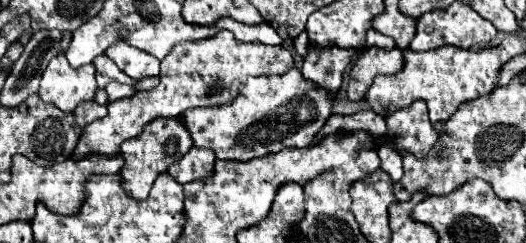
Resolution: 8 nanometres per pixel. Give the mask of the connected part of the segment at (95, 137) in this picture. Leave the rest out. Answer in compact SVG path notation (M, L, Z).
M227 30L207 40L177 44L171 50L171 54L165 60L161 60L161 74L159 74L161 82L153 90L143 90L131 98L121 98L111 102L107 106L107 116L91 122L83 130L73 152L73 160L83 160L91 154L101 154L111 158L119 152L119 146L125 140L141 134L143 126L151 120L177 118L187 108L195 108L195 106L229 104L237 96L239 86L243 86L249 76L283 74L291 68L293 68L293 56L287 48L265 46L259 42L243 44L243 42L237 42L235 36Z

